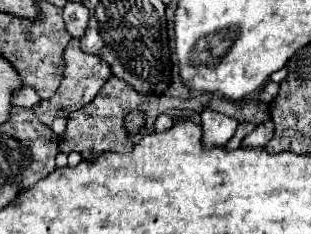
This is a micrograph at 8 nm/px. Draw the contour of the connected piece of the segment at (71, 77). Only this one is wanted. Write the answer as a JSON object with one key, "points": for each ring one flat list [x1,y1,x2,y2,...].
{"points":[[70,39,66,51,64,51,64,77,56,89,56,93,46,99,46,101,40,101,32,107,32,111,36,111,36,117,40,117,40,121,44,125,52,125,52,121,60,115,66,115,64,109,80,109,84,105,88,105,96,93,100,91,100,87,108,81,108,77,112,75,110,71,110,65,106,61,102,61,100,57,96,55,90,55,90,53,84,53,80,49,80,43,78,39]]}

